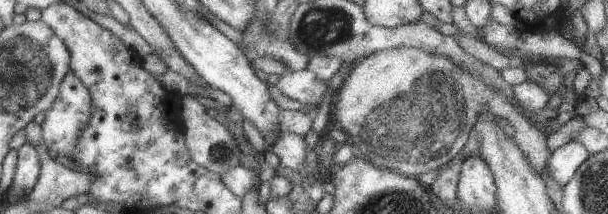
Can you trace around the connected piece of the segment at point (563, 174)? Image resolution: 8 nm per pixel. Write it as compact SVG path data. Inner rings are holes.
M577 140L557 148L548 156L544 172L558 185L565 186L579 168L590 158L591 153Z

